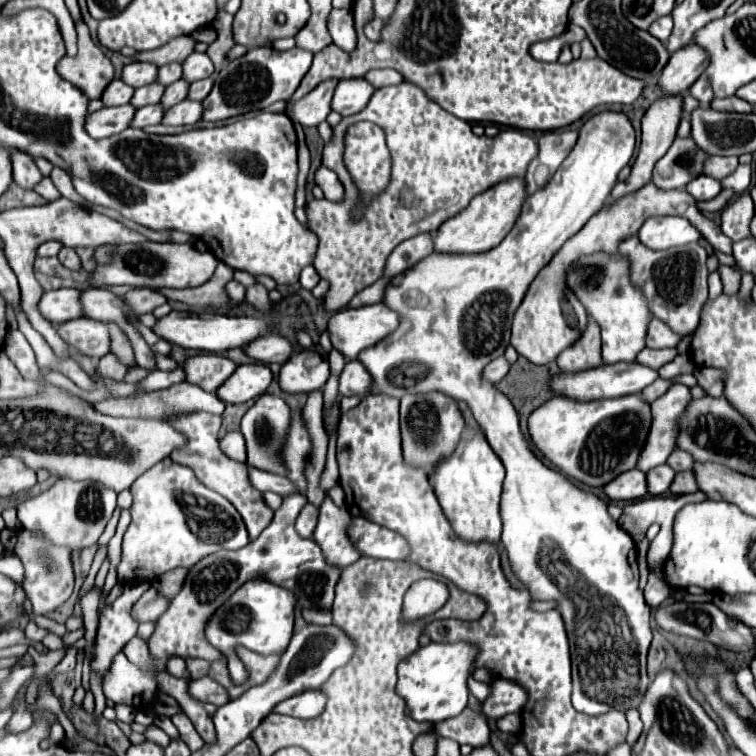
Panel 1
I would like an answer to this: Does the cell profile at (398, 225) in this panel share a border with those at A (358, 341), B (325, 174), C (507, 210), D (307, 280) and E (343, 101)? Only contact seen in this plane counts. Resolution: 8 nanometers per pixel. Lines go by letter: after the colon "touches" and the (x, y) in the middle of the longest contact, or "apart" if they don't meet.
A: touches (339, 309)
B: touches (340, 182)
C: touches (475, 197)
D: touches (315, 271)
E: touches (362, 108)

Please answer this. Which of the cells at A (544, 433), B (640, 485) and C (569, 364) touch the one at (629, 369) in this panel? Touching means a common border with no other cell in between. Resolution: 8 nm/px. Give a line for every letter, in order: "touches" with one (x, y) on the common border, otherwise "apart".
A: touches (597, 399)
B: apart
C: touches (581, 371)

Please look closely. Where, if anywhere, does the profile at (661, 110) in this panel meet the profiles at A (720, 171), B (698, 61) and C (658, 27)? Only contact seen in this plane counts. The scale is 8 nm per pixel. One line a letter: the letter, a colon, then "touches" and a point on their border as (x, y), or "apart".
A: apart
B: touches (671, 96)
C: apart

